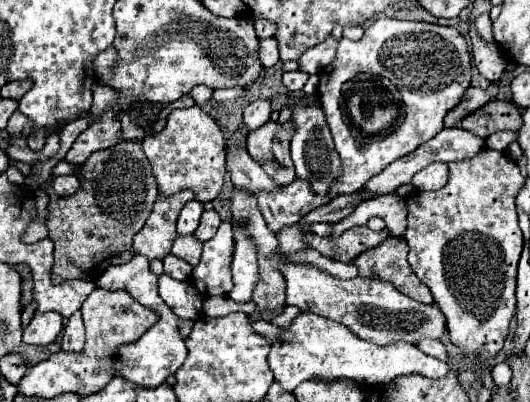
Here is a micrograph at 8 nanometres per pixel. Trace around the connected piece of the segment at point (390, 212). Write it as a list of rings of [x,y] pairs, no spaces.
[[[388,193],[388,195],[382,195],[382,197],[372,197],[368,201],[362,201],[360,207],[354,209],[354,213],[350,213],[346,219],[336,223],[332,237],[338,237],[348,227],[366,225],[370,217],[382,217],[388,225],[390,235],[402,237],[404,231],[406,231],[406,215],[408,215],[406,199],[402,199],[400,195]]]

